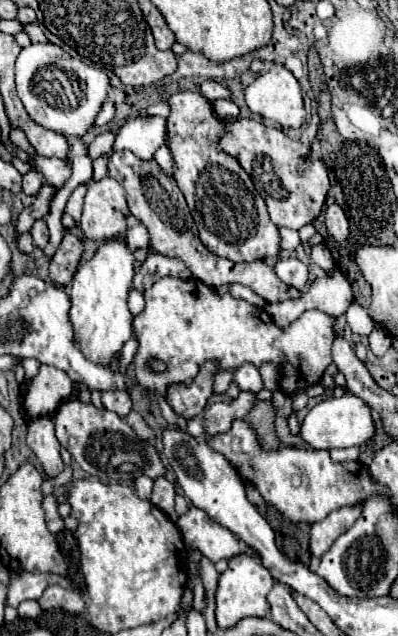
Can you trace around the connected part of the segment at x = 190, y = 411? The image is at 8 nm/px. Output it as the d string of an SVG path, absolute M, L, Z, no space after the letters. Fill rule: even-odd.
M207 360L201 364L199 374L189 384L169 384L167 388L167 402L177 416L195 418L201 416L211 394L215 374L219 370L219 360Z

